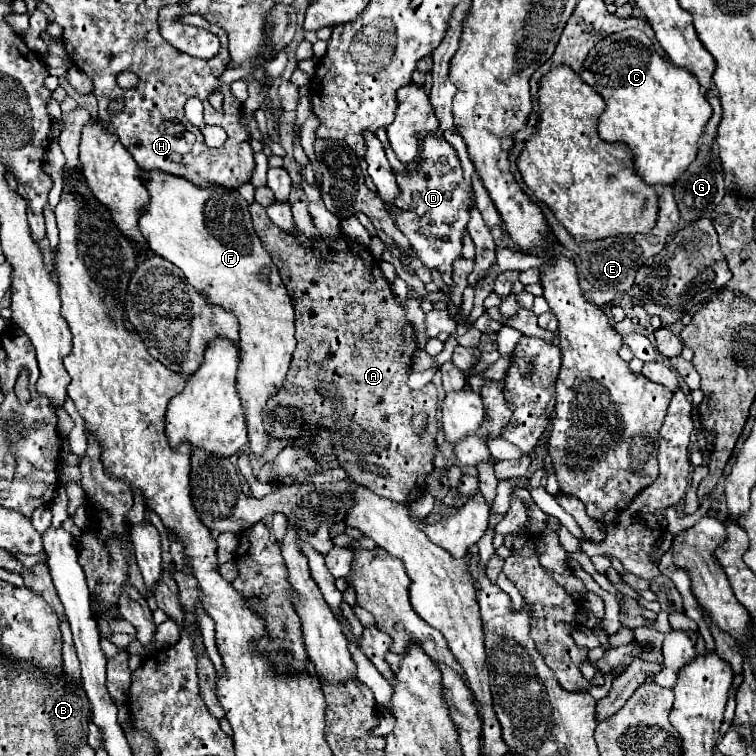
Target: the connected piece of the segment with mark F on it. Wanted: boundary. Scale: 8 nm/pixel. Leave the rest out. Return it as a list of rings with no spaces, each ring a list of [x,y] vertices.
[[[146,171],[144,181],[150,201],[146,209],[140,211],[138,217],[138,229],[148,241],[148,247],[164,257],[166,261],[174,263],[182,269],[184,277],[190,281],[190,285],[204,293],[210,303],[220,305],[228,311],[232,311],[240,321],[240,345],[242,345],[242,365],[238,375],[238,391],[242,397],[242,403],[246,407],[246,423],[248,423],[248,439],[250,439],[250,451],[252,455],[260,457],[270,449],[270,433],[264,429],[264,409],[266,401],[270,401],[276,391],[282,389],[284,379],[288,375],[292,353],[296,349],[296,323],[294,323],[294,305],[292,299],[278,275],[276,265],[272,263],[270,255],[264,251],[260,239],[256,237],[252,215],[248,211],[250,203],[236,191],[236,189],[224,189],[224,185],[208,185],[208,187],[196,187],[186,177],[176,177],[172,173],[164,171]]]

